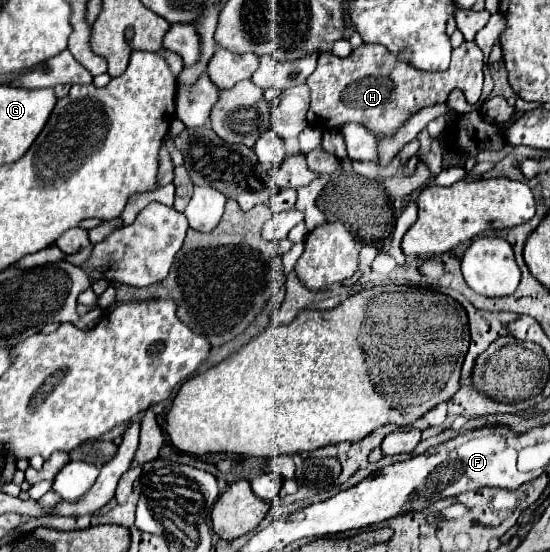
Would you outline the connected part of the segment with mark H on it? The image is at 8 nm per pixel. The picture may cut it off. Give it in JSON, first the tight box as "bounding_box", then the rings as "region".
{"bounding_box":[307,42,483,140],"region":[[[463,42],[459,48],[453,48],[451,66],[445,72],[419,72],[419,68],[391,58],[381,44],[361,44],[347,58],[321,52],[315,72],[307,78],[307,86],[311,88],[311,106],[307,112],[309,126],[339,130],[347,122],[357,122],[383,140],[395,136],[415,112],[427,106],[445,104],[455,88],[465,94],[469,104],[475,104],[483,88],[483,52],[475,42]]]}

